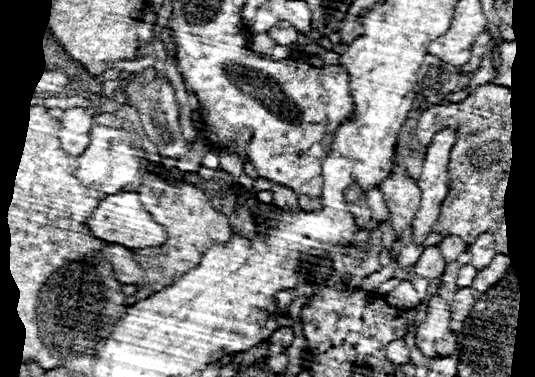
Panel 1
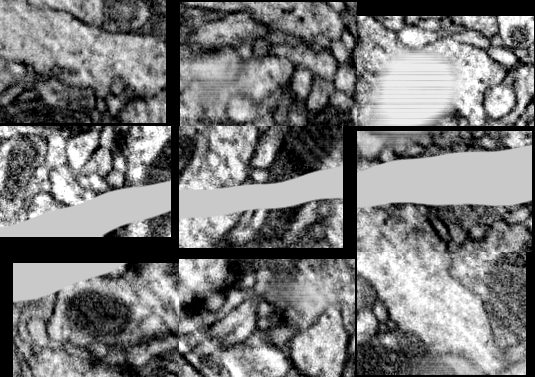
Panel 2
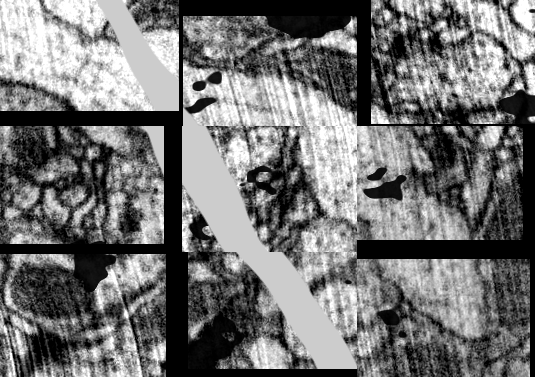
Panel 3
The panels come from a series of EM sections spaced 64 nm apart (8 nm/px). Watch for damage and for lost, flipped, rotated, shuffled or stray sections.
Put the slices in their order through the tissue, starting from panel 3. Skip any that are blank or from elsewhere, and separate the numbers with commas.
3, 1, 2

